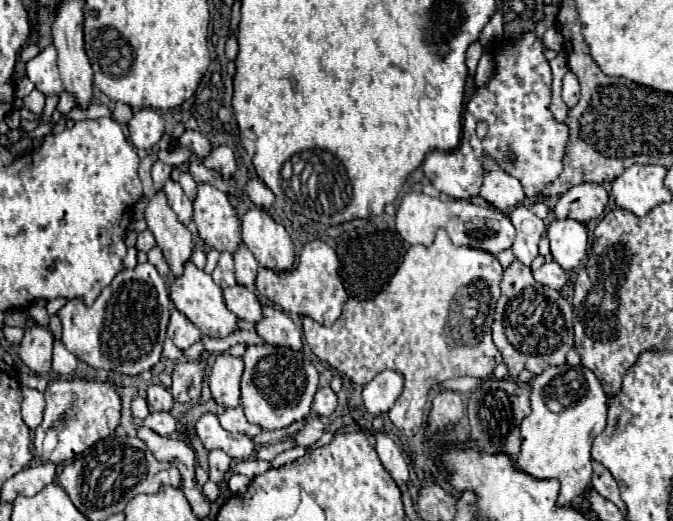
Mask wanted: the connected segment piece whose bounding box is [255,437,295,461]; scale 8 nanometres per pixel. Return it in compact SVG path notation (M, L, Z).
M289 437L289 439L281 441L281 443L263 445L263 447L259 447L259 449L255 451L255 459L271 461L271 459L275 459L279 453L283 453L283 451L287 451L287 449L291 449L291 447L295 447L295 439L293 439L293 437Z

